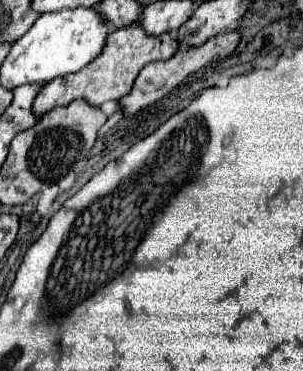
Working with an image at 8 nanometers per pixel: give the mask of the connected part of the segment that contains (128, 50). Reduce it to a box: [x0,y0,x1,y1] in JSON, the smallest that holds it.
[34,25,178,115]

